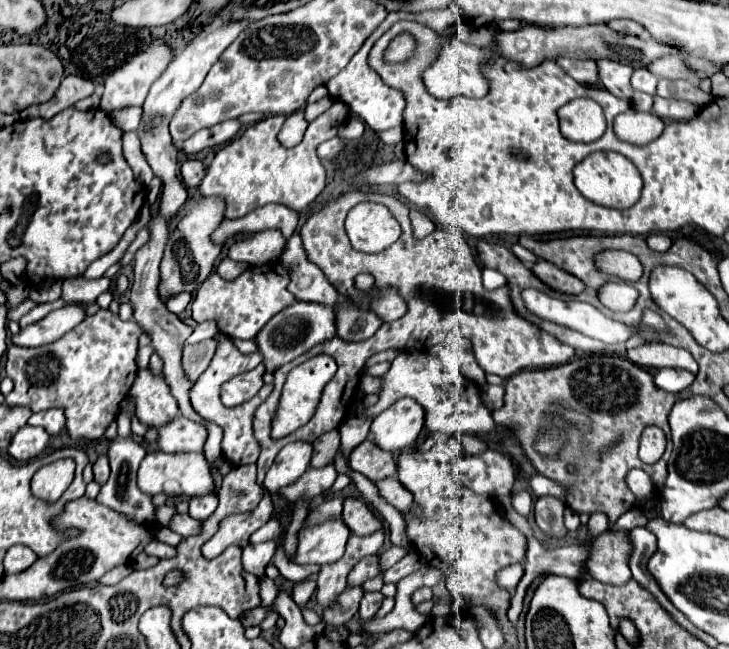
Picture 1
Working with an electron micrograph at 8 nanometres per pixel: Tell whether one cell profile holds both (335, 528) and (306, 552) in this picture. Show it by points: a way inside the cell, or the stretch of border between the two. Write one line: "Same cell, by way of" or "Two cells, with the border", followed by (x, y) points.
Same cell, by way of (315, 537), (305, 551)

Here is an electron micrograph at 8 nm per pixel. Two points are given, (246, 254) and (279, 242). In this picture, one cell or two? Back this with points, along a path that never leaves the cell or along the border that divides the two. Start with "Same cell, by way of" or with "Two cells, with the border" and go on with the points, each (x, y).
Same cell, by way of (246, 256), (260, 257)

